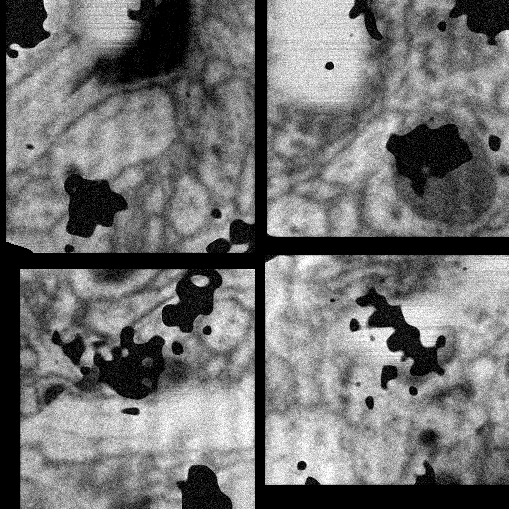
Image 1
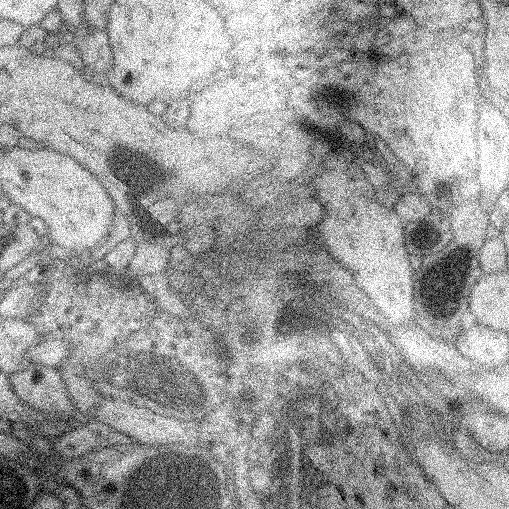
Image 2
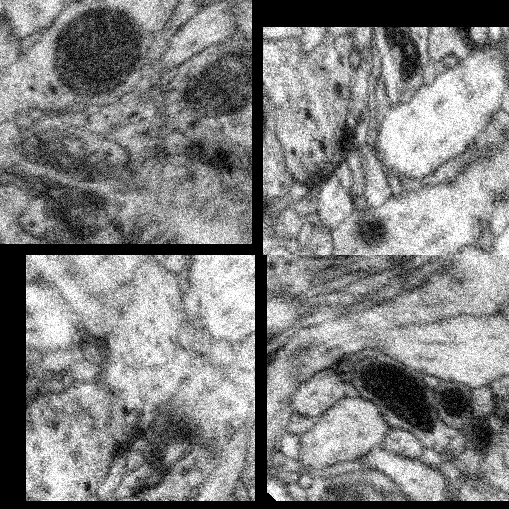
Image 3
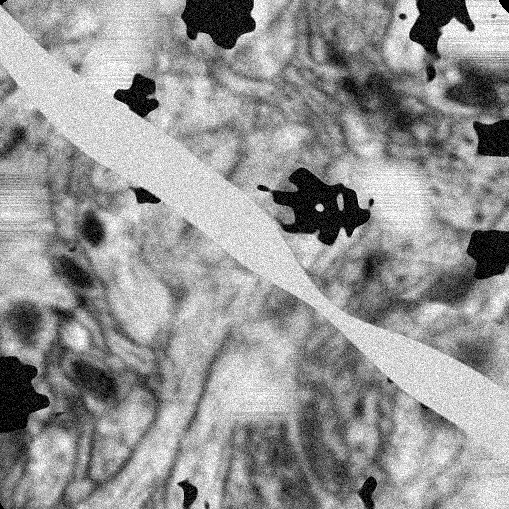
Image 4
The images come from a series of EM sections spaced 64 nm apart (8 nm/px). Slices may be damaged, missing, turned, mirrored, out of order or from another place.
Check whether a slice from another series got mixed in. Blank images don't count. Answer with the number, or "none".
none

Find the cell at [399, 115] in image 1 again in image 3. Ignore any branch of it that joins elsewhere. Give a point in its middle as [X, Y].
[214, 24]

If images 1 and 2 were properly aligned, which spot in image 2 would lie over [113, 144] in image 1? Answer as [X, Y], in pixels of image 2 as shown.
[64, 202]

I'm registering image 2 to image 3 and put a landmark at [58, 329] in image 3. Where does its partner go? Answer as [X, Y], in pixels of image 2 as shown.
[339, 160]

